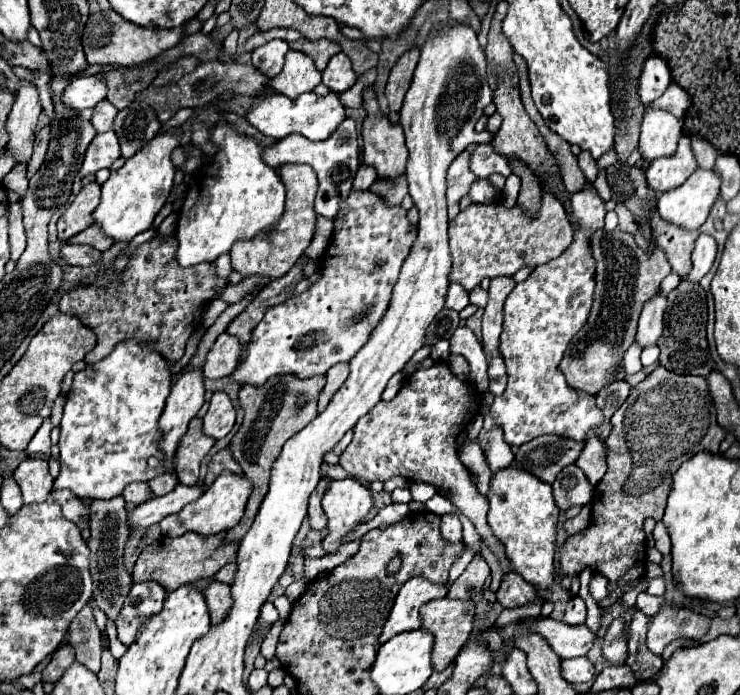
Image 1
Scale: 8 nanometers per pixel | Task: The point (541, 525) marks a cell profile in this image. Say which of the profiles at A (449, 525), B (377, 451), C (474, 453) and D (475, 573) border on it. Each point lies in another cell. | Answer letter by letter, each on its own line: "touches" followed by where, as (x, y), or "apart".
A: apart
B: touches (494, 535)
C: touches (489, 484)
D: apart

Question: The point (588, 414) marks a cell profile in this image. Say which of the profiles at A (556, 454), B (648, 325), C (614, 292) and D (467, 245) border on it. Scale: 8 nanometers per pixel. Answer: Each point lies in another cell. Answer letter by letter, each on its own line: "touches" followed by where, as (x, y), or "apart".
A: touches (553, 433)
B: apart
C: touches (584, 323)
D: touches (561, 252)

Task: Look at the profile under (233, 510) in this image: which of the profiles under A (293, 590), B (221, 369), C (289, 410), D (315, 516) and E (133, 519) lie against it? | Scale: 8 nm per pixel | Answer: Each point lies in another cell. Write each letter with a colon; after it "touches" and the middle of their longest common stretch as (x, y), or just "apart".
A: apart
B: apart
C: touches (247, 500)
D: apart
E: touches (183, 506)

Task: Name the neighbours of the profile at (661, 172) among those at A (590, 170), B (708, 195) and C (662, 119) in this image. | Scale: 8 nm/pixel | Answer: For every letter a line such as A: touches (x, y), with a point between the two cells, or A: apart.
A: apart
B: touches (681, 184)
C: touches (672, 153)

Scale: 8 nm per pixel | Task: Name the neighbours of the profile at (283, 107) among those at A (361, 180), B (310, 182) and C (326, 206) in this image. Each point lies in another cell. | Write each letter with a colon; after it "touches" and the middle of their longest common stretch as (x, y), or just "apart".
A: apart
B: apart
C: touches (309, 138)

